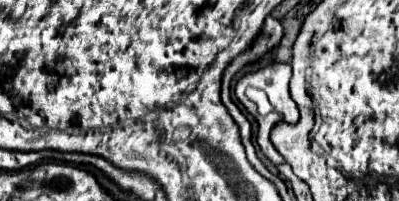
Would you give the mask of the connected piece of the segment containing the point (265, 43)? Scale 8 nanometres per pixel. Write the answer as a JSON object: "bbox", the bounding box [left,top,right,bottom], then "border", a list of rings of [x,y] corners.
{"bbox":[222,16,284,88],"border":[[[268,16],[268,18],[264,20],[264,24],[262,24],[260,34],[258,34],[256,40],[252,42],[252,46],[250,46],[246,52],[238,54],[238,56],[228,64],[228,68],[226,68],[224,74],[222,74],[222,84],[226,84],[226,88],[230,88],[232,76],[234,76],[240,68],[244,68],[246,64],[258,60],[258,58],[260,58],[264,52],[268,52],[270,48],[276,48],[278,42],[280,42],[280,38],[282,38],[282,34],[284,34],[282,24],[280,24],[276,18]]]}

